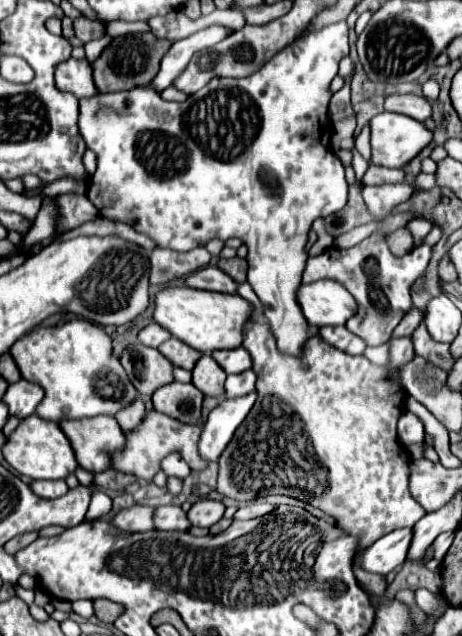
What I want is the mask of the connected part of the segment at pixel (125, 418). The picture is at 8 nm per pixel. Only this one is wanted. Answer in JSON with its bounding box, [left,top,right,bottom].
[114,397,146,431]

